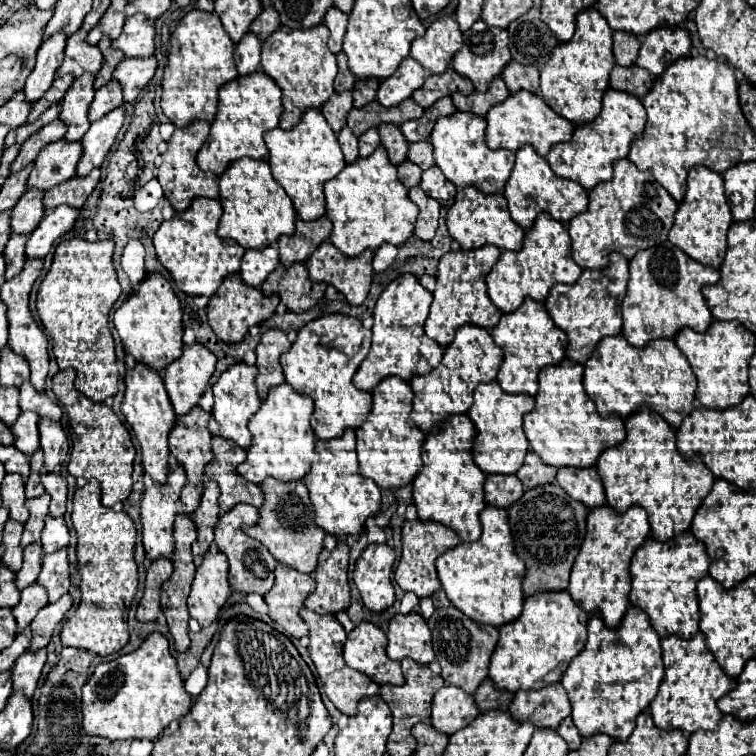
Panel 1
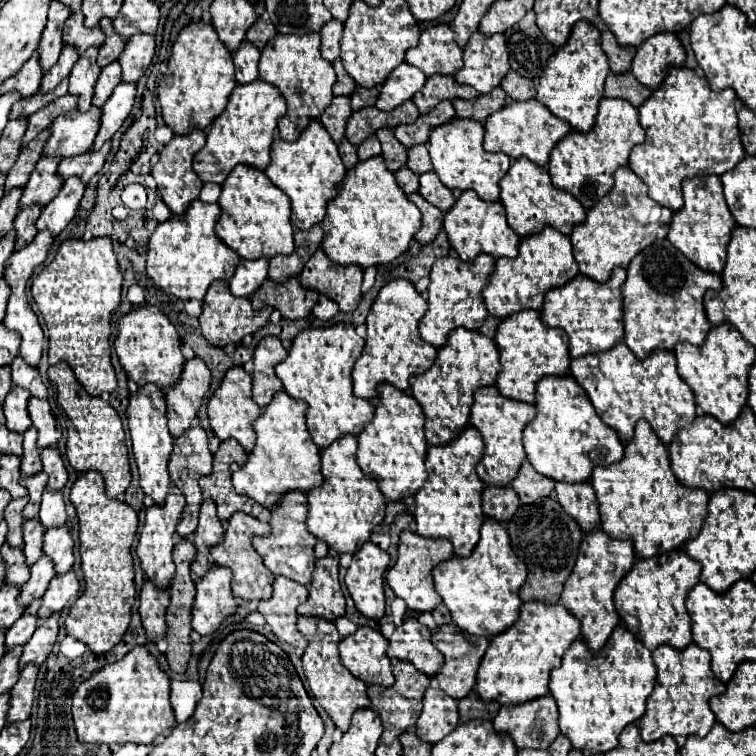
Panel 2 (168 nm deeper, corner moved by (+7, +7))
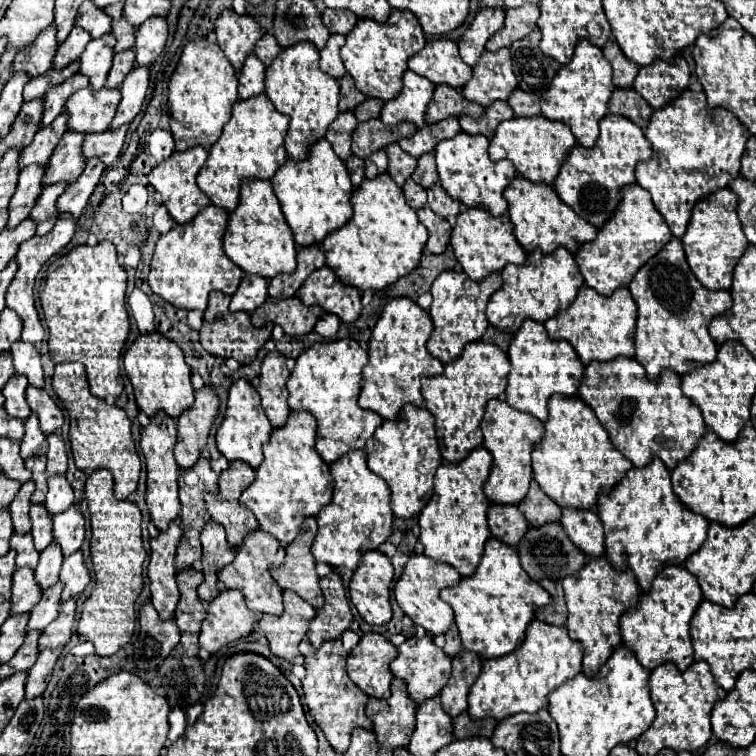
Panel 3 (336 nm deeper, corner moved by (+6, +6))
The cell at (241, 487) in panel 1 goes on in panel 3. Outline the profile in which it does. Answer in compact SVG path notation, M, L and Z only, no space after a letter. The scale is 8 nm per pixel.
M233 461L227 471L219 475L219 497L207 497L209 517L223 525L227 531L227 541L231 547L239 547L243 539L257 529L255 515L239 503L241 493L253 483L255 471L249 465Z

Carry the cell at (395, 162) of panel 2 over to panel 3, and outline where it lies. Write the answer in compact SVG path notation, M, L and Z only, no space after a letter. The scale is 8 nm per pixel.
M397 143L395 145L389 145L385 149L385 153L389 157L389 169L387 169L387 173L401 187L413 175L415 167L417 167L417 159L411 157L409 153L403 153L403 149Z

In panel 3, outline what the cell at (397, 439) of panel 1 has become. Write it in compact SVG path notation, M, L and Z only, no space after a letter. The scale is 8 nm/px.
M407 405L407 409L403 411L403 421L385 421L373 435L371 441L367 441L367 467L377 473L379 477L383 477L391 489L391 509L395 513L395 517L403 517L409 519L413 515L419 515L421 509L427 505L427 499L433 497L433 477L437 467L443 463L441 451L439 451L439 443L437 443L437 435L435 435L435 417L423 407L423 409L415 409L415 405Z

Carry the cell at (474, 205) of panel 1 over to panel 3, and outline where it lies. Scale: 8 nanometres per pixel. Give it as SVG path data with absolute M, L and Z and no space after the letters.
M467 209L457 217L457 225L451 233L451 247L455 251L455 257L463 271L473 281L483 281L493 271L501 271L503 265L523 265L527 259L527 253L521 249L513 235L513 223L507 215L503 217L489 217L489 213L483 213L483 209Z

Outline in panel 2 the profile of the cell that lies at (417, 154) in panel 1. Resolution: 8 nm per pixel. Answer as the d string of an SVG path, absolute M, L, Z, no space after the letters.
M416 144L414 148L408 148L408 162L406 162L406 166L412 172L416 172L416 174L424 174L424 172L432 170L432 162L430 162L426 144Z

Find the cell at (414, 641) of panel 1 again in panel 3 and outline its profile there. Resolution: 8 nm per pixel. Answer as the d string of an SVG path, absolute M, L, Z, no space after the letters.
M411 637L407 639L401 647L399 647L399 655L397 659L391 663L391 673L393 677L399 677L407 683L407 693L409 697L421 705L427 699L433 699L441 693L441 689L447 685L449 677L451 677L451 659L443 653L443 649L439 649L431 637Z

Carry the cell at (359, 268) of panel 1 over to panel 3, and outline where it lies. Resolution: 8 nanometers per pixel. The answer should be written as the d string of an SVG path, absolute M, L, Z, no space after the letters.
M317 269L299 289L303 305L319 305L323 311L337 315L343 323L353 323L361 315L361 293L349 285L339 285L335 271Z

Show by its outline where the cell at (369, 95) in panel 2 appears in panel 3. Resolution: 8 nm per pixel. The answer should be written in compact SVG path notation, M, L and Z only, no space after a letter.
M365 99L363 105L359 105L359 109L355 109L355 117L357 121L369 121L369 119L379 119L379 113L383 109L383 101L379 99Z

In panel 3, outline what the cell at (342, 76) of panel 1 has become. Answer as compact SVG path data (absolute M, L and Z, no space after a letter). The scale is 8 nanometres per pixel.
M345 75L341 81L341 101L339 101L339 111L353 111L357 105L365 101L365 95L355 87L355 81L351 75Z

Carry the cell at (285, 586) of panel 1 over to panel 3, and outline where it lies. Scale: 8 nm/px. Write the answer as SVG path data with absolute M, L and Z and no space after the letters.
M283 593L285 611L281 617L263 615L259 621L259 631L267 637L269 649L275 657L289 663L303 663L297 645L305 639L309 621L315 617L315 607L307 605L297 593Z

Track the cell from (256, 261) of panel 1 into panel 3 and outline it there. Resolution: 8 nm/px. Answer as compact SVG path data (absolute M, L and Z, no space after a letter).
M245 275L237 293L231 299L231 311L245 311L251 313L261 307L267 299L267 281L263 277Z

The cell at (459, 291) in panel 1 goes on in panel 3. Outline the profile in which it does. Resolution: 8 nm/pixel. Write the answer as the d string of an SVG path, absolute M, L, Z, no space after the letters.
M443 271L431 285L431 295L433 295L433 303L429 309L429 315L433 319L433 333L427 341L427 349L443 363L447 365L449 361L455 361L467 343L471 341L479 341L485 333L485 329L489 327L489 321L485 317L485 307L491 299L491 295L501 287L501 275L499 273L491 273L485 281L477 283L471 281L465 273L457 273L457 271Z

